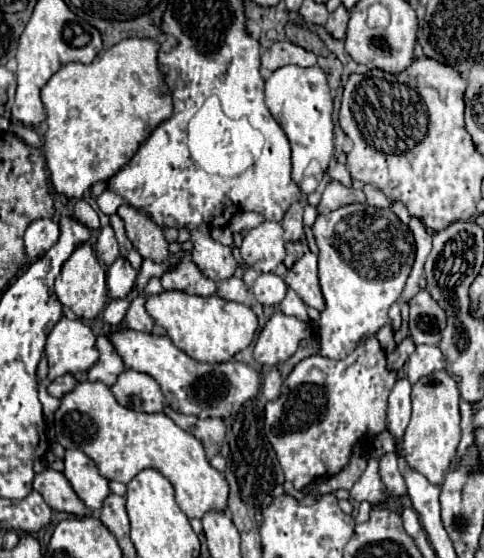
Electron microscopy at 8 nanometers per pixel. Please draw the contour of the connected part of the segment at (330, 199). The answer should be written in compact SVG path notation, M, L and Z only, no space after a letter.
M330 181L326 189L322 191L322 201L318 205L318 213L330 213L334 209L340 209L350 203L366 203L366 195L362 189L344 187L342 183Z

